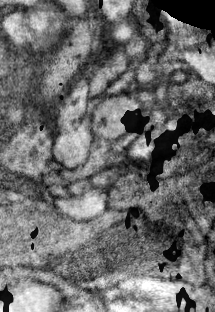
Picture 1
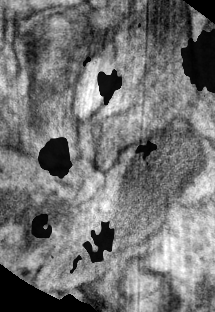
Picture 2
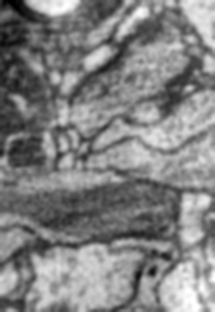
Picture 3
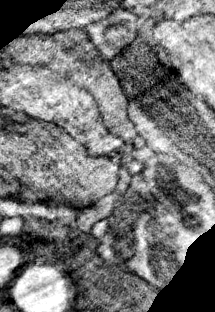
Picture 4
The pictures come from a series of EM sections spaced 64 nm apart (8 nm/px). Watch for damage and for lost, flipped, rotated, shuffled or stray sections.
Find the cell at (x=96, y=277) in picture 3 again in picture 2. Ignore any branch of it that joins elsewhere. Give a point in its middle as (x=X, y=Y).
(x=191, y=250)

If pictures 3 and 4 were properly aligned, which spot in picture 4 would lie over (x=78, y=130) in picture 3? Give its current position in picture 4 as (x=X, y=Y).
(x=116, y=171)

